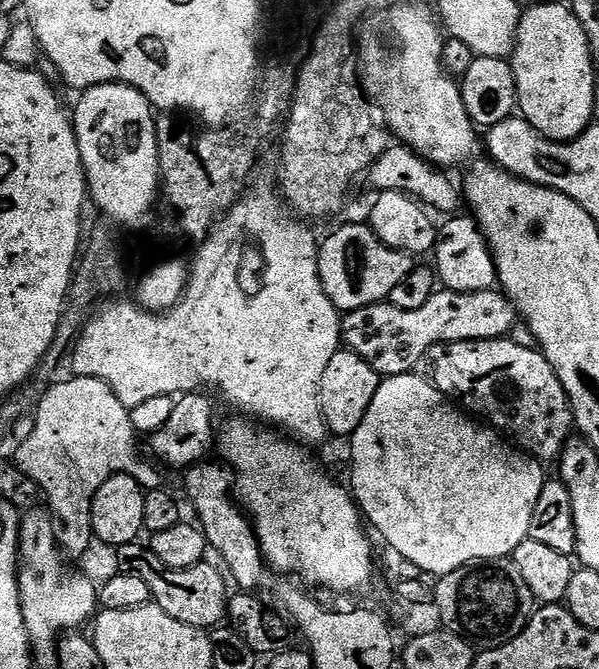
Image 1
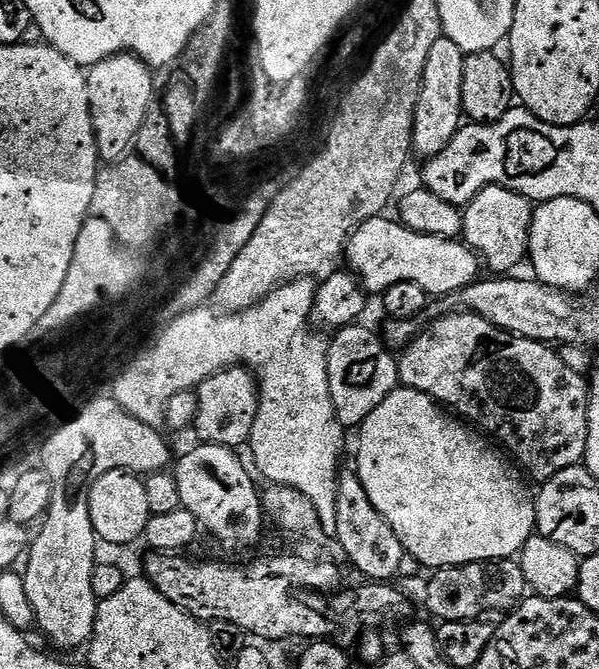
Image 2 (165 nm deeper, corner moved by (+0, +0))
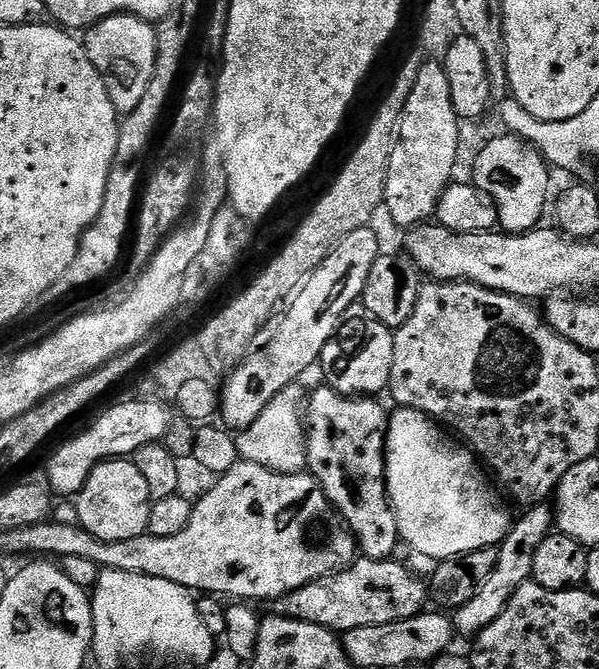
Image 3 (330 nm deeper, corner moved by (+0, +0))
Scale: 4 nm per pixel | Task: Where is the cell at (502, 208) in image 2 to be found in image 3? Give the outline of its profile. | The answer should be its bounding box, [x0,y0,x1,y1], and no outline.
[470,135,549,234]

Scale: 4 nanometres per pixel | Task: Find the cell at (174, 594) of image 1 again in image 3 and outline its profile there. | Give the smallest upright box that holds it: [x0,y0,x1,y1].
[278,558,430,634]

